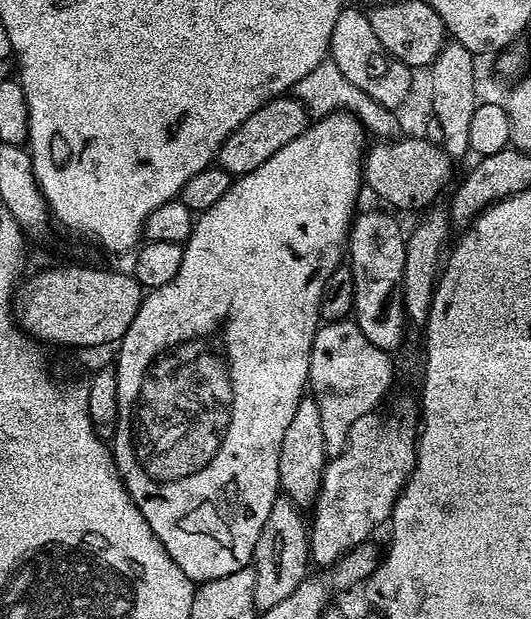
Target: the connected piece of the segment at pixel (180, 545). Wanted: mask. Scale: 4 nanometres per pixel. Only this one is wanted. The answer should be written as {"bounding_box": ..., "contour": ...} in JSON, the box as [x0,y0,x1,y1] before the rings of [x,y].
{"bounding_box":[111,112,366,583],"contour":[[[350,112],[327,114],[309,124],[299,139],[291,139],[287,147],[275,151],[267,163],[236,178],[227,195],[194,220],[189,240],[183,245],[179,275],[175,275],[171,283],[163,283],[163,287],[148,290],[142,296],[139,311],[135,311],[135,319],[131,319],[131,327],[127,327],[116,346],[119,415],[115,435],[111,439],[113,462],[117,465],[121,482],[125,484],[135,507],[139,507],[143,519],[147,519],[147,527],[151,527],[155,539],[163,543],[167,555],[179,563],[179,571],[183,571],[183,575],[190,577],[194,583],[223,579],[235,571],[250,568],[255,543],[259,543],[259,531],[263,531],[263,523],[267,523],[267,515],[271,512],[271,503],[275,503],[279,495],[280,444],[309,384],[309,352],[319,328],[323,287],[327,279],[331,279],[331,271],[335,271],[346,256],[349,227],[358,208],[357,196],[361,189],[363,193],[365,137],[366,128]]]}

